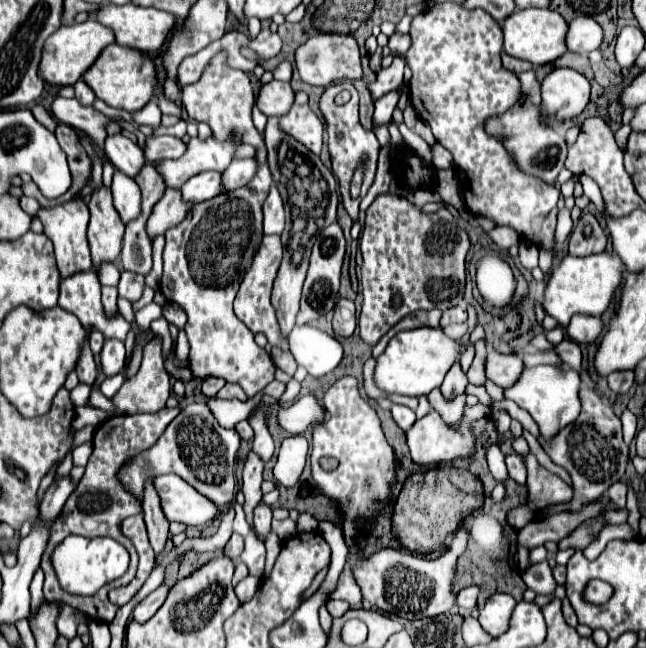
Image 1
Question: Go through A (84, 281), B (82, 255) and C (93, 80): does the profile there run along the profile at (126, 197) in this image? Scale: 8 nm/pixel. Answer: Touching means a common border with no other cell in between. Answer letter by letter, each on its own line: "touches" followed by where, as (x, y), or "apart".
A: apart
B: apart
C: apart

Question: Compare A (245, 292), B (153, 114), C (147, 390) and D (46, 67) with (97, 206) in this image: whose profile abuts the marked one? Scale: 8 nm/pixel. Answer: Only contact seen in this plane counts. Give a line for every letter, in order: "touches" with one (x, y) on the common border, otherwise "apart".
A: apart
B: apart
C: apart
D: apart

